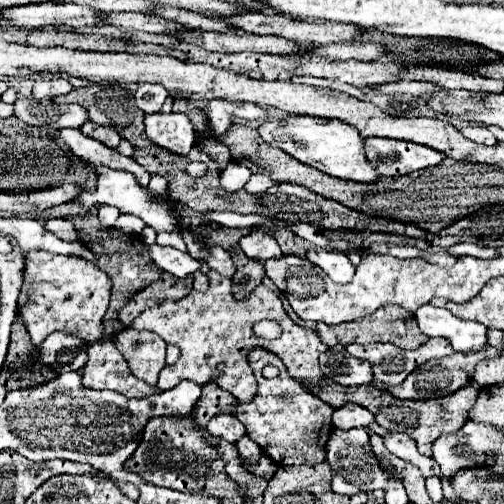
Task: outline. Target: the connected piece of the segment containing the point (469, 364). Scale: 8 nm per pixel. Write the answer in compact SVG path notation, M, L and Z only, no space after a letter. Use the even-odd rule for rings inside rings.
M486 345L486 349L480 349L480 351L450 353L450 355L442 357L442 359L430 359L430 361L422 363L416 371L412 371L404 379L404 383L400 383L400 385L396 385L392 389L388 385L384 385L384 389L390 391L394 397L400 397L400 399L436 399L436 397L444 397L444 395L450 395L450 393L458 391L460 387L464 387L466 383L472 381L476 363L480 359L488 359L488 357L496 357L496 355L500 355L500 349Z

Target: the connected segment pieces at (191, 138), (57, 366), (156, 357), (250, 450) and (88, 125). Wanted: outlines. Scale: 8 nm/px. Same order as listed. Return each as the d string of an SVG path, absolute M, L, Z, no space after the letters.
M184 113L146 115L146 137L176 155L188 155L196 141L196 131Z
M52 333L38 347L40 363L52 367L56 373L80 371L86 363L86 341L76 335Z
M122 329L114 337L116 349L124 355L134 377L148 385L156 385L158 373L166 365L166 343L150 331Z
M246 435L236 443L236 447L238 447L242 461L254 463L254 461L258 461L258 455L262 453L262 449L258 445L254 445L254 441L250 441L250 437L246 437Z
M86 121L82 127L80 127L82 133L86 133L86 137L94 137L96 141L102 141L104 145L116 149L118 143L120 143L120 135L110 129L110 127L102 127L102 125L94 125L92 121Z

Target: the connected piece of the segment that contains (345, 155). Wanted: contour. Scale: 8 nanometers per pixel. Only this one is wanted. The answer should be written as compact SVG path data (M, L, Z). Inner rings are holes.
M290 115L282 121L264 121L258 127L260 137L272 145L282 149L284 153L292 155L300 163L306 163L310 167L316 167L318 171L324 171L338 179L350 179L358 183L370 183L378 179L378 173L370 167L366 155L364 155L364 139L360 133L334 119L320 119L320 117L304 117L304 115Z

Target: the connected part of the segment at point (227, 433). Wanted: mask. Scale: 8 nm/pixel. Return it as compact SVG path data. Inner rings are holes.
M220 413L218 417L212 417L206 431L212 433L214 437L222 437L230 443L236 443L246 433L244 425L240 425L240 421L230 413Z

